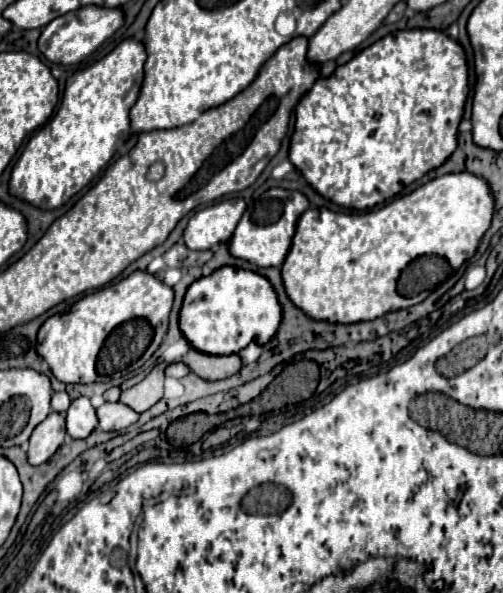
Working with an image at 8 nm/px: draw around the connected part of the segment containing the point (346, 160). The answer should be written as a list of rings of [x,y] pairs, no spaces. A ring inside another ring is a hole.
[[[419,28],[417,30],[393,32],[393,34],[377,40],[369,48],[361,50],[347,64],[337,66],[335,72],[329,74],[327,78],[319,78],[311,86],[311,90],[299,100],[299,104],[295,108],[295,130],[291,134],[289,160],[303,174],[303,178],[311,184],[311,188],[315,192],[319,192],[323,198],[327,198],[327,200],[331,200],[343,208],[351,208],[351,210],[369,210],[373,206],[379,206],[385,200],[391,200],[393,196],[397,196],[411,182],[425,176],[429,170],[439,168],[447,160],[447,156],[451,156],[451,152],[455,150],[455,144],[457,144],[457,128],[459,128],[463,108],[465,108],[465,100],[469,94],[467,80],[469,80],[469,72],[467,72],[465,52],[459,46],[459,42],[451,40],[447,34],[443,34],[439,30],[419,30]]]

